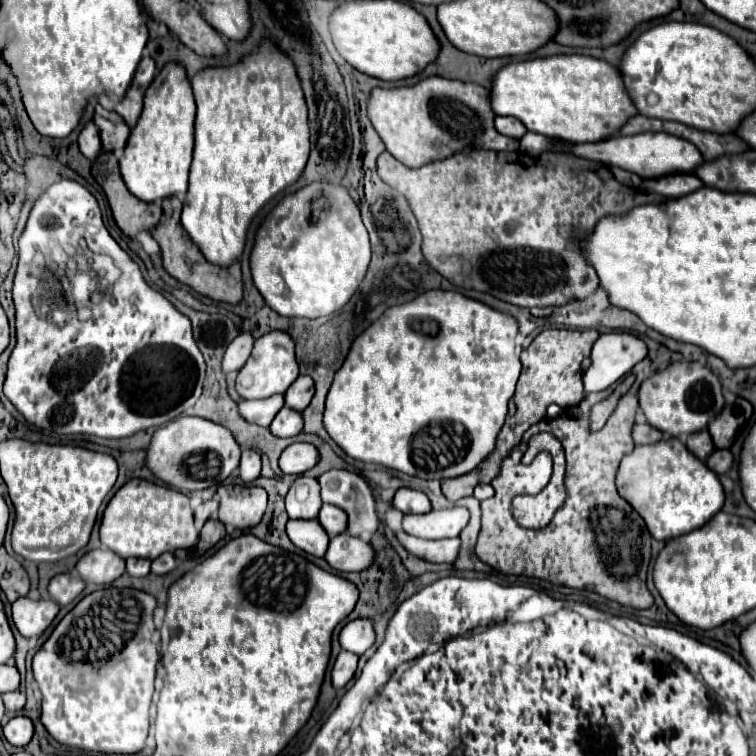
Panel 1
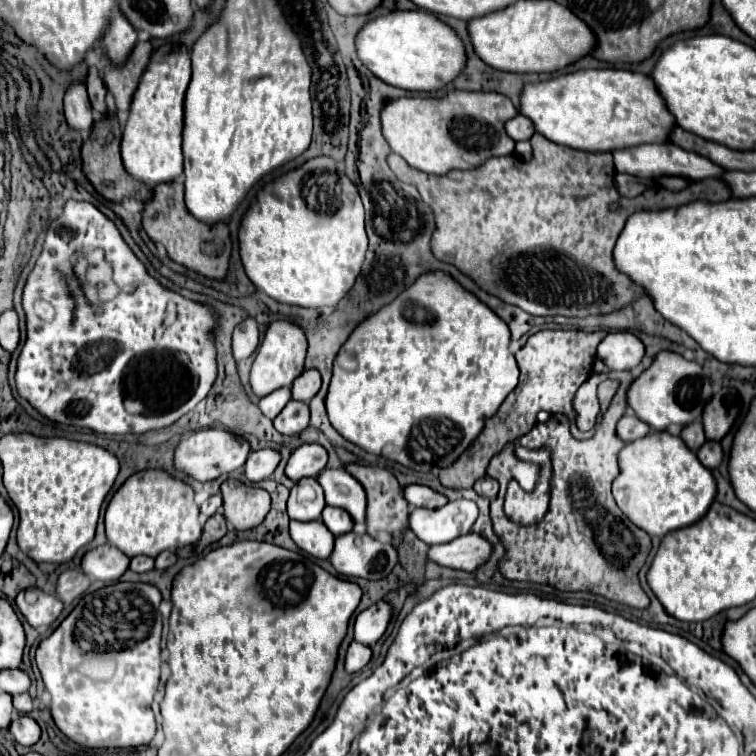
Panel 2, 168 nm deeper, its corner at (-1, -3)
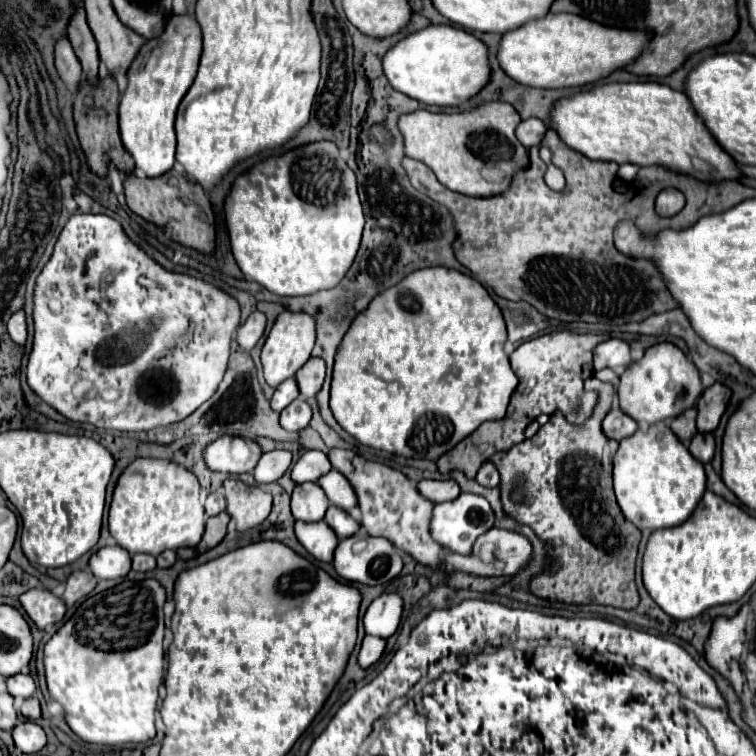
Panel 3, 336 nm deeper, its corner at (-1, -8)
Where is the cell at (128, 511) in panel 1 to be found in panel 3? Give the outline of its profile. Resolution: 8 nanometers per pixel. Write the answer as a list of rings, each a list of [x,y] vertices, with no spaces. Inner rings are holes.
[[[136,458],[130,462],[124,472],[120,474],[112,502],[110,502],[110,534],[114,540],[126,548],[130,554],[146,552],[152,556],[162,554],[164,550],[178,550],[178,548],[194,548],[204,534],[204,506],[198,500],[200,484],[198,478],[186,470],[182,464],[172,462],[172,460],[156,460],[156,458]]]

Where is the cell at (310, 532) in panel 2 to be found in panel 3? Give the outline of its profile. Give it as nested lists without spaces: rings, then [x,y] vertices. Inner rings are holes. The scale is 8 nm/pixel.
[[[320,520],[320,522],[296,522],[296,536],[300,544],[316,558],[322,562],[332,562],[334,548],[338,546],[338,536],[330,532],[330,526]]]

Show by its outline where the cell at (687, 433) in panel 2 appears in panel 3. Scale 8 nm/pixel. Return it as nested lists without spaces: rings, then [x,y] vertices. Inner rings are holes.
[[[684,412],[678,420],[672,420],[672,432],[682,440],[682,444],[690,444],[690,438],[696,434],[696,422],[692,412]]]

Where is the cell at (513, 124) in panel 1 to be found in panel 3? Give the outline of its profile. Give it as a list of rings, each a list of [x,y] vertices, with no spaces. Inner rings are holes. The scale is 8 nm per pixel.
[[[528,118],[528,120],[520,122],[520,126],[516,130],[516,136],[526,148],[532,148],[532,146],[538,146],[542,142],[546,130],[548,128],[540,118]]]

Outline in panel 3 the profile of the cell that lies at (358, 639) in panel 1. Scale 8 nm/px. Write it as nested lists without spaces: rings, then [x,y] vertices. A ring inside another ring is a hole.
[[[380,594],[364,614],[366,634],[390,638],[400,624],[402,618],[402,598],[398,594]]]

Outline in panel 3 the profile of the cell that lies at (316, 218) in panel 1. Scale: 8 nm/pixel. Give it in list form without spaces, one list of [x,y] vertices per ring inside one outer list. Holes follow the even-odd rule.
[[[330,140],[296,146],[280,156],[260,160],[248,172],[240,174],[224,198],[224,216],[232,254],[242,274],[278,296],[306,296],[334,288],[352,266],[364,228],[356,176],[340,158],[338,146]]]

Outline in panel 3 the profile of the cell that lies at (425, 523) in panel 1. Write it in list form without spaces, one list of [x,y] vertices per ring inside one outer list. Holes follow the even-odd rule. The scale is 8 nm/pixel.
[[[462,492],[456,500],[450,500],[446,504],[436,504],[430,530],[432,530],[434,540],[438,540],[442,546],[446,546],[458,554],[470,554],[474,540],[480,534],[494,528],[494,520],[496,520],[496,516],[490,508],[490,502],[484,496],[478,496],[472,492]]]

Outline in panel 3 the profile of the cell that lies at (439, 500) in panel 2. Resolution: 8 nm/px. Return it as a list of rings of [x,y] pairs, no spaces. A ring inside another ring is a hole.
[[[422,480],[418,482],[418,490],[422,496],[432,500],[434,504],[454,500],[460,494],[456,480]]]

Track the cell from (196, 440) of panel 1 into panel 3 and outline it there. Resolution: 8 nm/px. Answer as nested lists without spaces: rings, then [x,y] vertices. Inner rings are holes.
[[[220,436],[204,450],[206,466],[226,474],[252,472],[260,456],[260,446],[244,436]]]

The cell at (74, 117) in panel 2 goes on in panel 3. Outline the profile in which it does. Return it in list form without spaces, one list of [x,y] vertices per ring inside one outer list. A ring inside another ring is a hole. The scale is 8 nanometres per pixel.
[[[62,36],[60,40],[56,40],[54,56],[56,56],[56,68],[60,72],[60,78],[68,84],[68,90],[74,94],[82,80],[82,66],[74,54],[74,48],[68,36]]]

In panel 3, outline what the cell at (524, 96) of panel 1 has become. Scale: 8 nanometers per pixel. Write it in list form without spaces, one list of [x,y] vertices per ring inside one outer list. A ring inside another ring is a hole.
[[[628,82],[594,86],[592,90],[556,102],[548,126],[554,128],[570,148],[590,156],[590,160],[664,166],[666,170],[698,178],[700,174],[692,168],[692,158],[698,156],[718,170],[718,180],[736,180],[742,176],[734,158],[718,148],[714,136],[706,132],[706,124],[694,116],[694,108],[690,108],[686,94],[666,84]]]

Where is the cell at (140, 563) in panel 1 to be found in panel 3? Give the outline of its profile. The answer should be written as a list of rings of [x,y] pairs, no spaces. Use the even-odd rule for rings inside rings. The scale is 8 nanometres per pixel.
[[[134,554],[132,556],[132,570],[148,572],[148,570],[154,570],[154,568],[156,568],[154,556],[150,556],[150,554]]]

